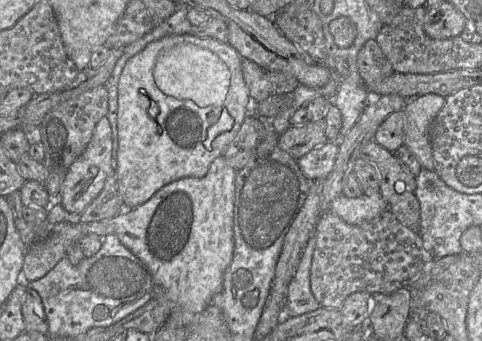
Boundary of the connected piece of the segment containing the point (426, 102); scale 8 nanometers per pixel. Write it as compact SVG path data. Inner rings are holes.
M437 94L417 96L406 102L404 112L404 145L415 155L422 168L434 171L434 159L430 140L431 125L445 104L445 98Z

